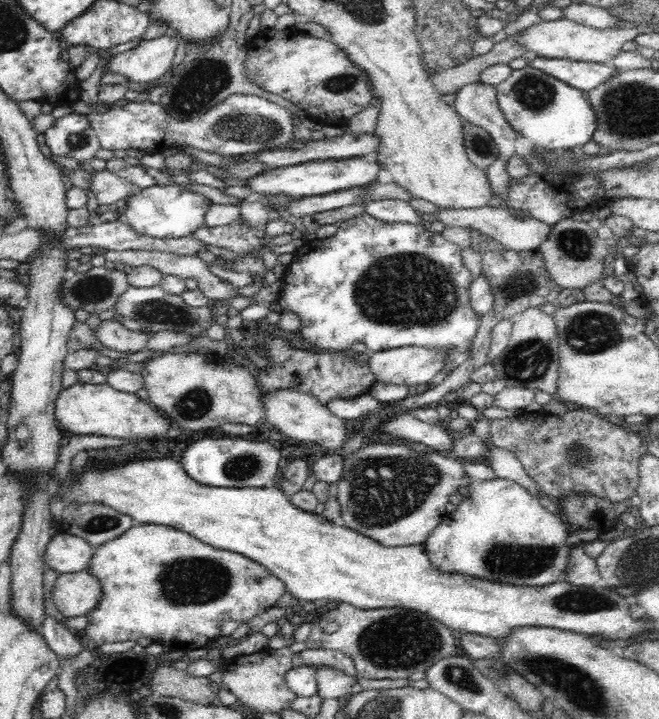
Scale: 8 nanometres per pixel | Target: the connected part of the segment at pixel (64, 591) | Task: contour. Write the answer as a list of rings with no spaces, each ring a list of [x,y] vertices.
[[[88,570],[59,574],[51,596],[66,618],[90,614],[102,600],[102,586]]]

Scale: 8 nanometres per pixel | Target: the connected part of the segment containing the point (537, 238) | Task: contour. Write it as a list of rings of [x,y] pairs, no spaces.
[[[488,205],[476,209],[436,209],[433,212],[438,222],[446,227],[457,227],[462,229],[473,229],[495,239],[504,248],[516,252],[526,252],[538,249],[538,246],[546,240],[552,231],[552,225],[544,224],[526,215],[516,216],[508,211],[506,207],[490,207]]]

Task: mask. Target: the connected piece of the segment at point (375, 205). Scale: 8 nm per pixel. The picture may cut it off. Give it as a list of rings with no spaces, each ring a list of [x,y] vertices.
[[[388,199],[369,202],[364,205],[363,211],[382,222],[424,225],[424,220],[419,217],[420,212],[404,200]]]

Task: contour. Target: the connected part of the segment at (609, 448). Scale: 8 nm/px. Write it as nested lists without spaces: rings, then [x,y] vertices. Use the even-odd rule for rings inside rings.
[[[528,409],[514,417],[490,419],[490,437],[495,446],[512,452],[548,498],[558,501],[568,494],[590,494],[611,502],[629,502],[637,495],[642,438],[585,410],[569,410],[564,415],[547,414],[541,409]],[[616,456],[616,478],[610,458]]]

